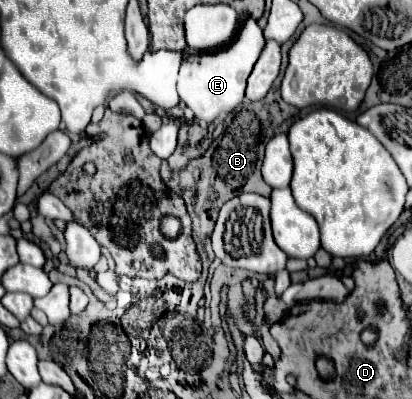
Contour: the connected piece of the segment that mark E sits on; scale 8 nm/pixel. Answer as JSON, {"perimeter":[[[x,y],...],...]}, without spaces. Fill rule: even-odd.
{"perimeter":[[[247,18],[229,48],[219,52],[199,52],[183,58],[177,78],[177,92],[179,98],[185,102],[185,106],[193,110],[197,120],[209,124],[219,114],[231,112],[235,106],[243,102],[247,78],[253,70],[253,64],[259,58],[259,52],[263,50],[263,44],[265,44],[263,30],[257,26],[253,18]]]}

